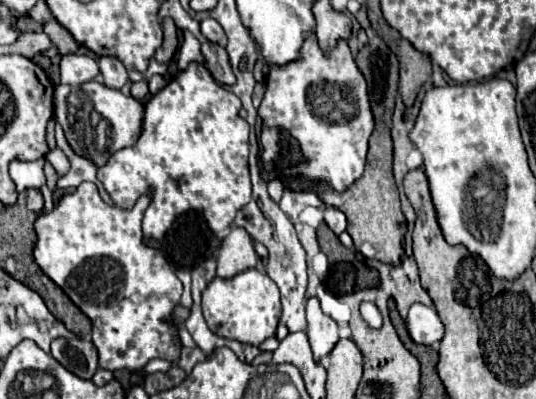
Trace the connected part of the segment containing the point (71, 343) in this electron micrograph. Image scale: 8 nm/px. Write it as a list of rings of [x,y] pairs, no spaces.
[[[69,338],[69,340],[55,340],[51,344],[53,358],[65,366],[69,372],[83,380],[91,380],[97,372],[97,350],[89,338]]]

